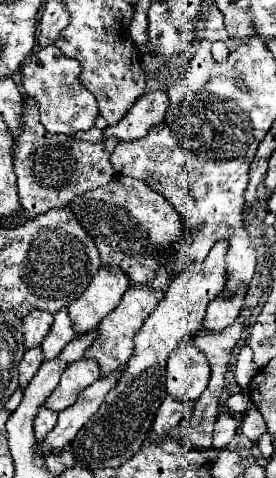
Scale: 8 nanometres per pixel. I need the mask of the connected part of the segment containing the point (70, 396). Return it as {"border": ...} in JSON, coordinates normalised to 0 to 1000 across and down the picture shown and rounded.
{"border":[[[297,751],[297,755],[254,759],[239,768],[239,776],[225,780],[210,810],[167,835],[167,851],[203,864],[254,851],[283,835],[283,826],[355,793],[355,785],[362,785],[362,776],[355,776],[355,759],[341,759],[341,751],[333,755]]]}

